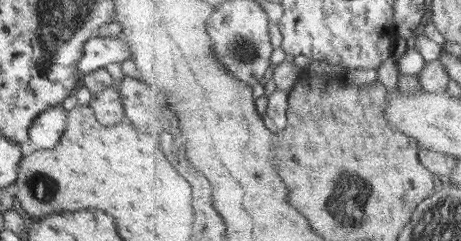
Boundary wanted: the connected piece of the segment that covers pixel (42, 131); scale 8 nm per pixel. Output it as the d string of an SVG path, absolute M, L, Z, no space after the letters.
M61 104L40 112L29 126L28 140L39 149L52 149L59 141L67 119Z

